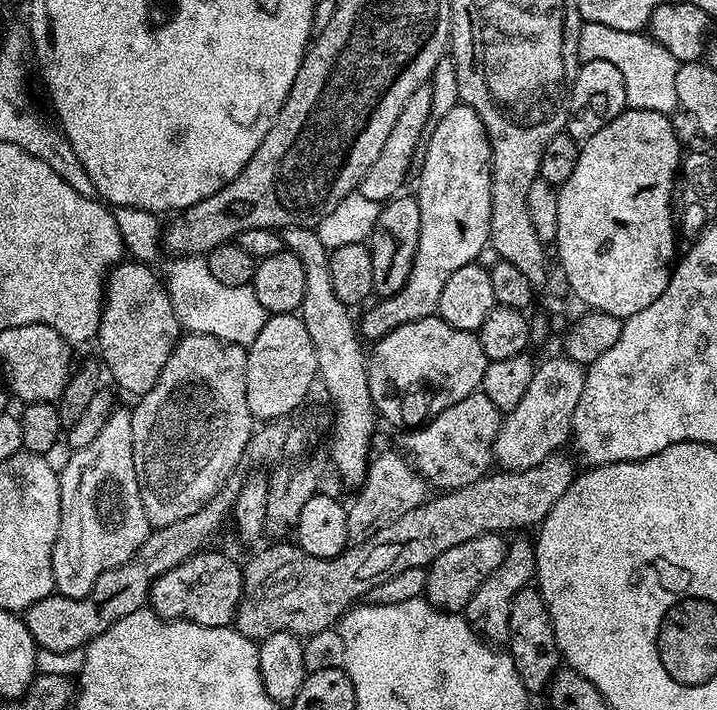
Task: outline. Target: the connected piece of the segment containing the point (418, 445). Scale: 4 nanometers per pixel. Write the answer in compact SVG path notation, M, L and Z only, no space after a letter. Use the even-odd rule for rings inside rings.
M477 390L470 393L466 398L462 398L462 402L454 402L454 406L442 410L423 426L415 430L405 431L403 433L404 447L402 448L410 457L415 470L424 477L433 489L434 487L436 487L436 490L461 488L489 475L494 464L492 447L498 438L501 423L502 414L499 412L498 406L494 406L494 402L490 402L490 398L486 398L484 392Z

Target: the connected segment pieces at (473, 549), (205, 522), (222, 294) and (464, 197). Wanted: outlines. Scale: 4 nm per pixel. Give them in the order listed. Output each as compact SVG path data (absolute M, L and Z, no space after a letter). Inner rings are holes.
M487 532L470 538L458 546L450 546L446 554L438 554L434 562L428 565L428 577L424 587L424 596L428 603L444 612L463 613L464 607L474 598L478 586L502 566L504 555L508 552L505 537L498 532Z
M213 502L190 518L149 531L146 542L142 542L137 552L122 566L106 570L106 574L98 578L88 596L70 598L53 594L25 608L22 619L30 630L37 649L65 652L84 648L91 640L110 630L110 626L114 626L118 618L126 618L126 614L134 614L138 609L145 607L152 583L162 574L166 574L166 570L186 562L198 552L205 551L207 544L204 543L219 530L223 520L223 506L220 502Z
M178 256L169 261L162 276L181 329L198 336L213 336L228 344L245 346L250 346L254 338L258 338L258 330L262 330L270 314L262 302L258 302L251 284L222 286L218 278L206 274L205 261L198 256Z
M458 103L431 132L427 137L428 149L422 152L424 165L420 168L420 189L414 192L422 214L414 266L406 286L402 286L398 294L383 297L376 302L380 304L374 305L364 317L359 317L359 335L368 342L380 340L406 322L433 315L438 298L442 298L442 286L446 286L450 274L473 263L489 243L492 151L482 118L478 118L469 104Z

